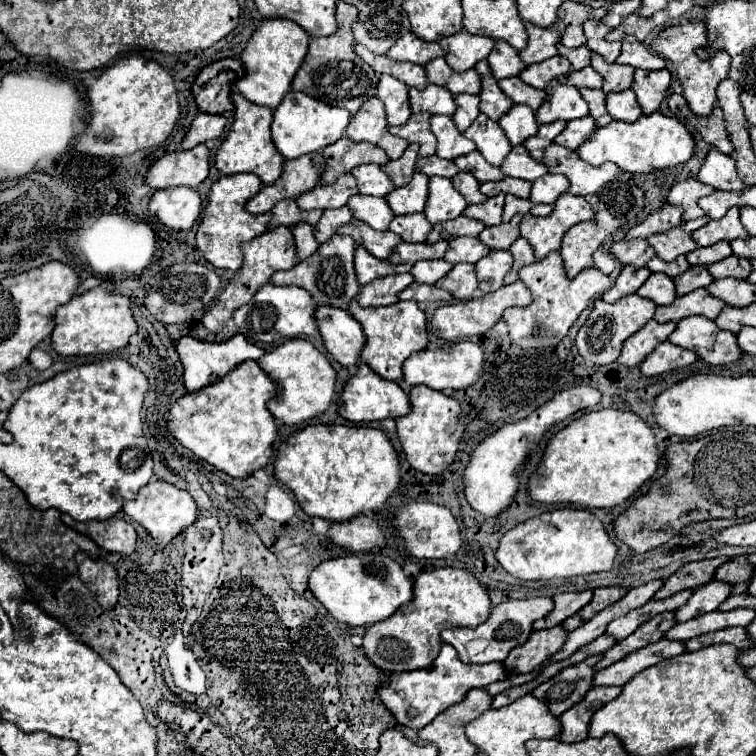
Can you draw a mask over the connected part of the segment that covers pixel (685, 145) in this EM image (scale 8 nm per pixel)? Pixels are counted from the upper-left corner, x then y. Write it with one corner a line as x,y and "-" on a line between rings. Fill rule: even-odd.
655,112
631,124
613,120
609,126
597,128
593,136
587,142
583,142
583,146
577,148
577,154
591,166
601,166
603,162
615,162
625,172
649,174
653,170
673,168
677,164
687,162
693,156
693,148
695,148
693,136
679,120

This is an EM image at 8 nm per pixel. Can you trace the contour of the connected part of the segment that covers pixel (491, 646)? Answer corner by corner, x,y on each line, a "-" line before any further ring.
527,598
527,600
507,600
497,604
487,622
479,624
477,628
449,628
441,632
441,640
451,644
463,662
475,662
475,664
489,664
489,662
503,662
507,654
523,644
531,634
531,624
543,616
547,616
553,608
551,598

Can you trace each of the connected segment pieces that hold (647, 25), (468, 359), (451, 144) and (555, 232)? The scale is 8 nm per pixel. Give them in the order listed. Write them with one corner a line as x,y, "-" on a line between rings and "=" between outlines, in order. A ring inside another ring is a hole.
667,10
657,14
655,18
643,18
639,14
633,14
629,16
617,30
611,30
607,34
607,40
612,41
621,41
625,38
625,34
633,34
639,42
643,42
655,28
663,28
665,26
665,18
667,18
=
463,340
463,342
455,342
449,346
443,346
435,352
431,350
423,350
413,354
411,358
407,358
407,364
403,364
403,374
405,374
405,384
409,386
417,386
423,384
431,390
459,390
459,388
469,388
479,380
479,374
483,372
483,362
485,362
485,354
483,348
475,342
=
431,116
431,132
437,136
437,156
455,160
473,152
475,142
467,140
455,126
451,116
=
565,192
553,206
553,212
545,218
525,214
521,220
521,236
533,246
535,258
543,260
549,252
561,248
561,238
565,232
585,220
595,216
589,202
581,196
571,196

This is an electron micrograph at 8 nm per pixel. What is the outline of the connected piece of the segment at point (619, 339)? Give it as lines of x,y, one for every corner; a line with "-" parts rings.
637,294
625,296
625,298
621,298
621,300
615,302
615,304
607,304
607,302
603,302
603,300
597,300
593,312
591,312
589,318
587,318
587,322
585,322
585,324
581,326
581,330
577,332
575,346
577,346
579,354
581,354
587,362
591,362
591,364
595,364
595,366
605,366
605,364
617,362
625,338
629,338
629,336
633,336
637,330
641,330
641,328
645,326
645,322
653,318
655,310
657,310
657,304
655,304
655,302
647,302
647,298
641,298
641,296
637,296

